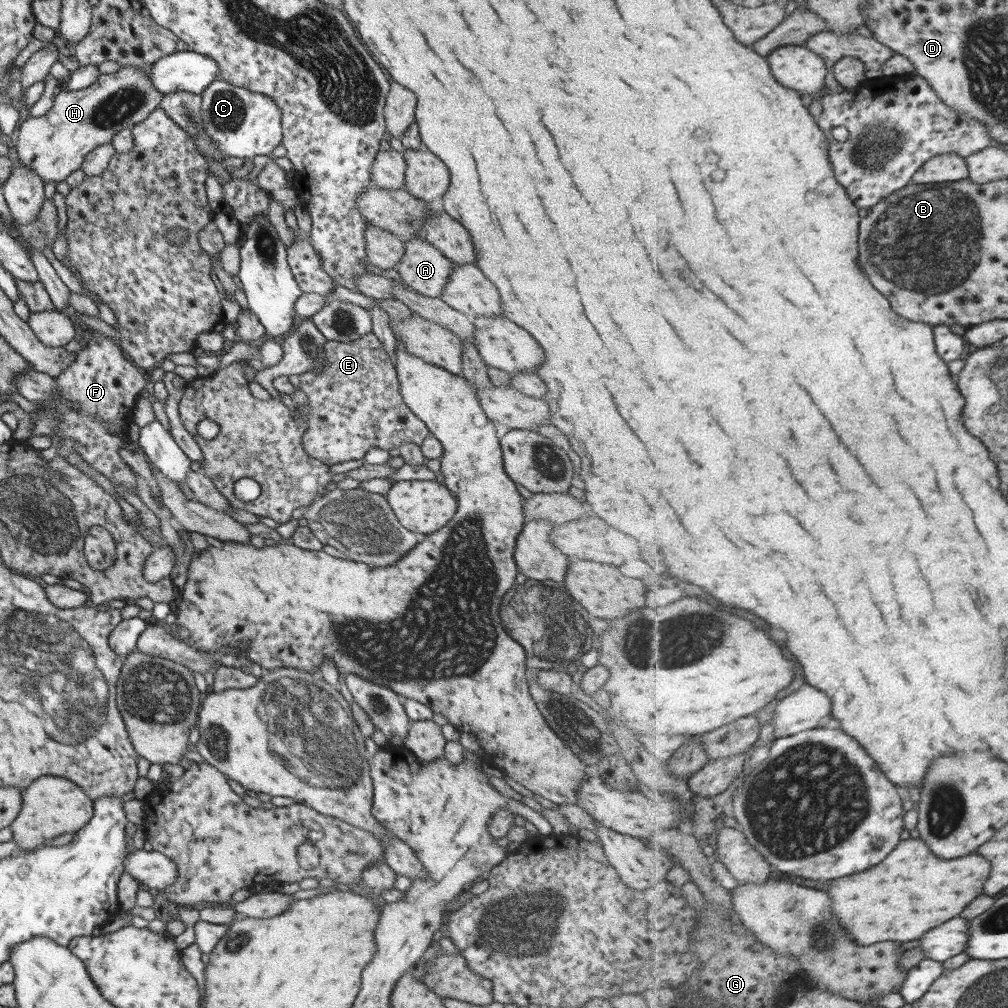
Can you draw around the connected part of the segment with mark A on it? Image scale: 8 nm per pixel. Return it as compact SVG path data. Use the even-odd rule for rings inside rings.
M413 237L403 243L403 256L395 268L401 280L420 296L439 297L455 264L445 258L442 252L432 247L426 240Z

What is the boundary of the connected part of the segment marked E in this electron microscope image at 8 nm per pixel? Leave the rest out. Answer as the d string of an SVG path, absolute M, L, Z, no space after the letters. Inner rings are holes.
M373 334L349 343L326 340L323 353L325 362L320 369L299 375L299 391L307 396L307 405L297 415L305 421L301 444L310 458L330 467L363 459L371 448L389 451L406 442L419 445L431 435L403 403L394 366Z

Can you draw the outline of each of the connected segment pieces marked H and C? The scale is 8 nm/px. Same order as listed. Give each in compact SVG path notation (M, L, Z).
M148 65L139 67L124 66L116 72L100 74L93 84L81 90L61 89L53 98L53 105L43 116L37 118L25 114L17 126L16 144L12 146L12 154L17 158L20 166L35 171L42 180L42 183L56 183L65 180L68 174L80 168L84 156L91 152L96 146L110 144L112 136L119 132L120 128L130 128L134 124L145 120L151 110L159 107L163 94L152 84L146 75Z
M213 79L200 95L205 132L216 142L220 153L231 165L238 164L244 158L270 155L271 150L282 141L281 112L271 97L217 79Z

